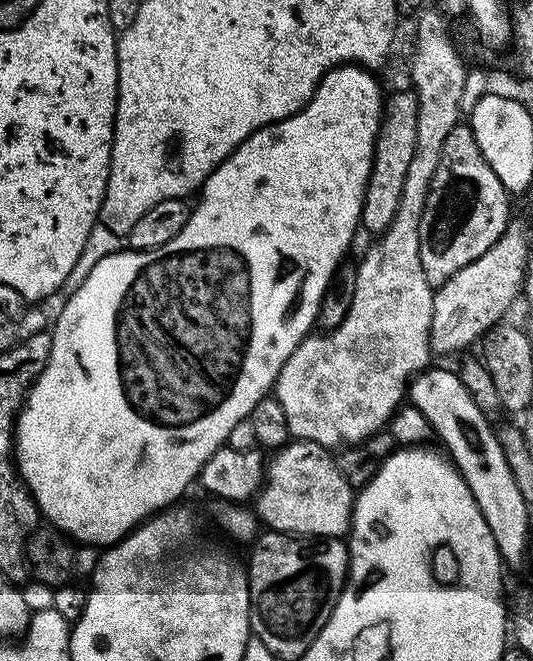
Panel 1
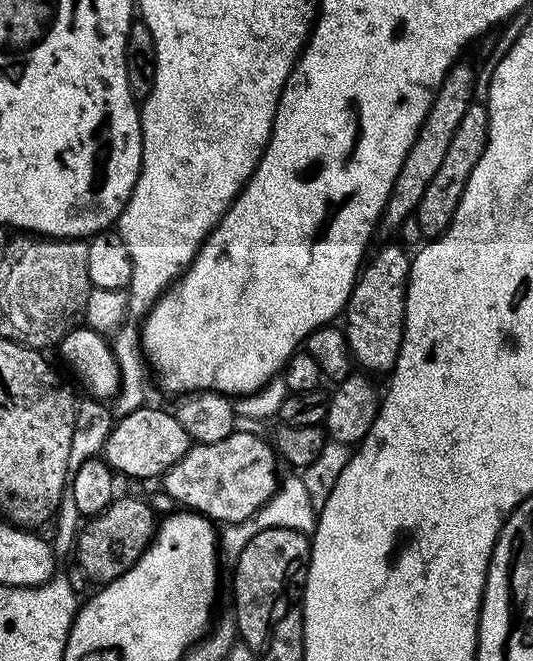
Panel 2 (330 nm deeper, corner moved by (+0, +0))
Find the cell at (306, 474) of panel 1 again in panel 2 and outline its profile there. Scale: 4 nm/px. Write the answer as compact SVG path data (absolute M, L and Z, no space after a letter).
M234 431L220 442L195 443L178 462L174 463L161 477L165 492L189 511L198 512L213 522L222 524L237 524L250 519L260 507L276 492L278 475L278 453L271 443L263 440L263 435L254 432Z

